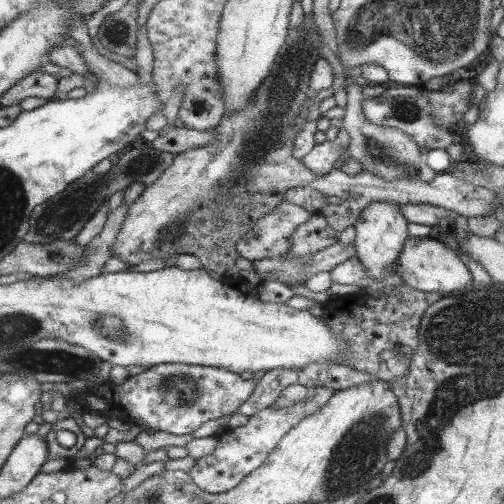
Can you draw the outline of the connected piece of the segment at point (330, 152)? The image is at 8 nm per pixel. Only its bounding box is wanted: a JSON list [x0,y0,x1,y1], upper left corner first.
[301,128,350,176]

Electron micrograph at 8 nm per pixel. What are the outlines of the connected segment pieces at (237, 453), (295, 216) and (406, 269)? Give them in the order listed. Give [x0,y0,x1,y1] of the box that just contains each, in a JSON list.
[[189,387,337,494],[238,201,310,261],[394,235,473,292]]

